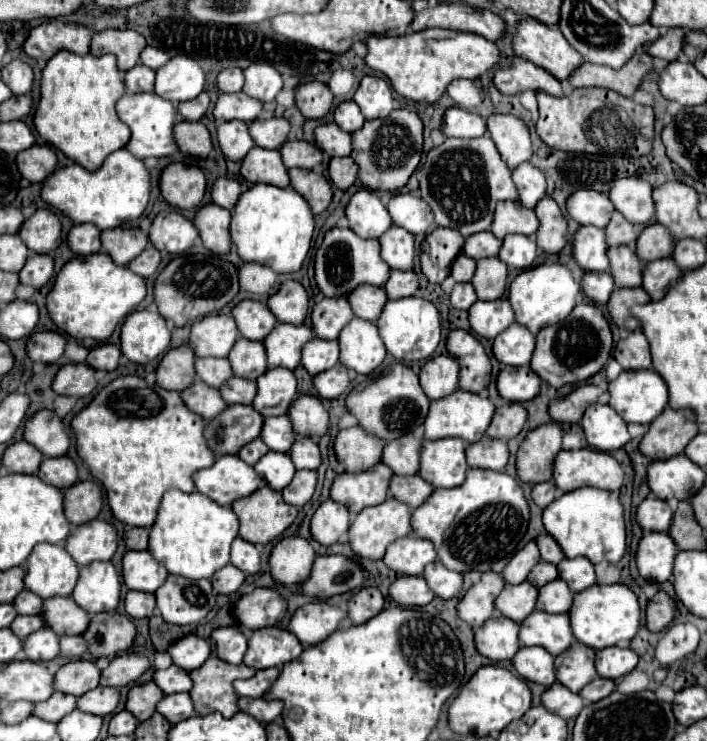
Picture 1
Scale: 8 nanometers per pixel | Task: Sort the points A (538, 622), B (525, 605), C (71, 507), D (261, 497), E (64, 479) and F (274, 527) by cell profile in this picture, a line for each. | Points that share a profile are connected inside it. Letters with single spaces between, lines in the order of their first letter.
A
B
C
D F
E

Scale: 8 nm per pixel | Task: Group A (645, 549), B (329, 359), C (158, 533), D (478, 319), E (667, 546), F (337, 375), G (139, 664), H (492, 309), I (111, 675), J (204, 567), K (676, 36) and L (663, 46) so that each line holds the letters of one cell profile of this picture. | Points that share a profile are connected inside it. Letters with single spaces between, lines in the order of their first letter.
A E
B
C J
D H
F
G I
K L

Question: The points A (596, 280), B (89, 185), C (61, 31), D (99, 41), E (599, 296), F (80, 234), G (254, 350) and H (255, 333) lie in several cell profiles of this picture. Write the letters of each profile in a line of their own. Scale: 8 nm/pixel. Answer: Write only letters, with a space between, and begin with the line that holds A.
A E
B
C
D
F
G
H

